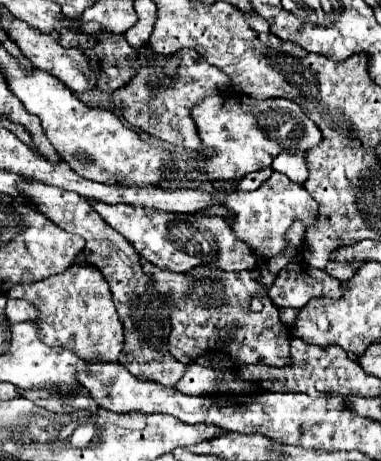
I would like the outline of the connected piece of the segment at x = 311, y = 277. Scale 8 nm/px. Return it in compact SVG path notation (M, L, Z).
M288 263L276 275L268 295L280 309L302 309L314 297L338 299L342 295L342 281L330 279L330 275L310 265Z

